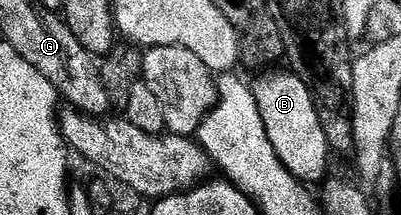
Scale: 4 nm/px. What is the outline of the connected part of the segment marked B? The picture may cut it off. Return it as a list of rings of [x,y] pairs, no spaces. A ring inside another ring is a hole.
[[[283,68],[268,69],[256,77],[260,77],[256,82],[252,81],[250,83],[253,96],[257,100],[257,112],[261,112],[261,120],[265,120],[265,132],[269,132],[269,144],[273,144],[273,152],[277,152],[281,164],[285,164],[285,168],[296,180],[304,184],[322,183],[329,174],[327,172],[329,147],[325,140],[325,132],[321,132],[321,120],[317,116],[315,95],[290,69],[279,69]]]

